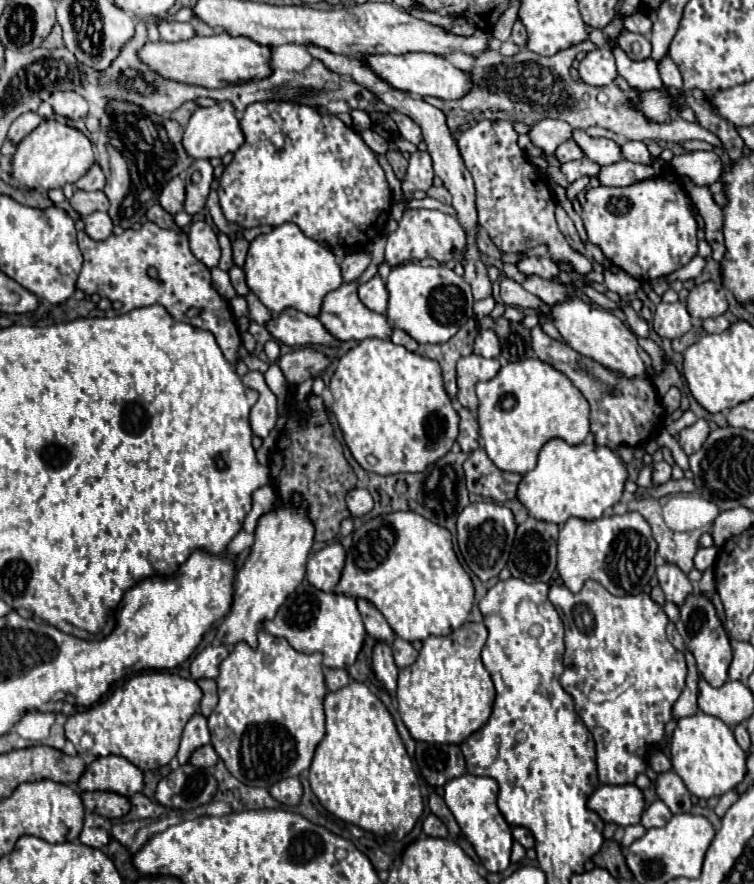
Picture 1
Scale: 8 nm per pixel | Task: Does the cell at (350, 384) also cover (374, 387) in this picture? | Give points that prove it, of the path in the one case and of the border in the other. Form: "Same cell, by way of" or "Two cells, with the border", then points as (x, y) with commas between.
Same cell, by way of (364, 383)

